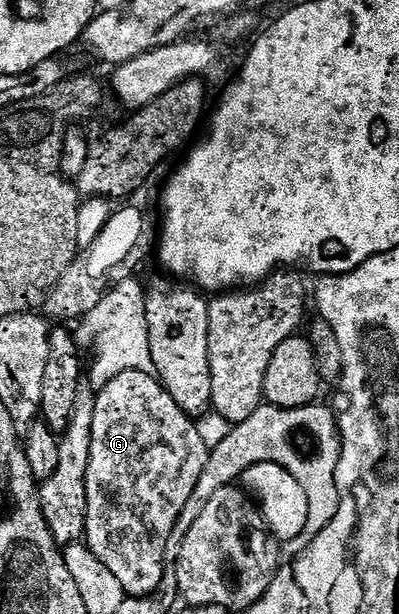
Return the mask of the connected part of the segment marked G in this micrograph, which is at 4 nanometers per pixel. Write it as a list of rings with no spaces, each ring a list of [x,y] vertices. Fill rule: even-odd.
[[[138,371],[124,372],[116,378],[112,378],[107,385],[96,392],[94,398],[94,413],[92,414],[92,448],[88,458],[88,474],[86,475],[86,534],[84,543],[90,548],[96,558],[100,558],[105,566],[112,572],[113,577],[120,582],[127,597],[150,596],[162,581],[163,572],[167,571],[166,547],[170,544],[170,535],[178,528],[178,519],[200,478],[200,474],[206,465],[208,449],[204,440],[200,438],[197,423],[187,416],[176,402],[172,402],[172,394],[162,388],[157,378],[148,373]]]

